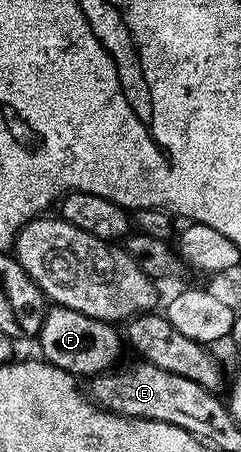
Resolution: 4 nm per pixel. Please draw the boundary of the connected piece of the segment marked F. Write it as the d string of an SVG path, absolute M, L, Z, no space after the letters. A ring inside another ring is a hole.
M50 306L46 310L45 319L41 322L40 358L78 377L101 375L118 366L117 358L121 355L123 339L120 334L117 336L117 329L112 323L106 323L105 320L95 317L87 317L75 309Z

